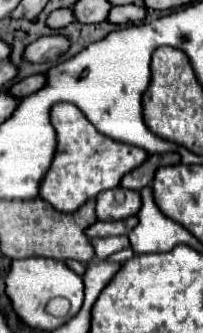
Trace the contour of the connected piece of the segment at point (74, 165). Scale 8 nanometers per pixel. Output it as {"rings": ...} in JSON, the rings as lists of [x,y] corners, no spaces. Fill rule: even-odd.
{"rings":[[[57,103],[51,109],[51,123],[57,131],[57,151],[55,159],[43,177],[39,197],[51,203],[57,211],[73,213],[87,199],[97,197],[105,189],[113,189],[121,183],[123,175],[137,169],[149,153],[141,147],[115,141],[107,135],[101,135],[91,121],[71,103]]]}

